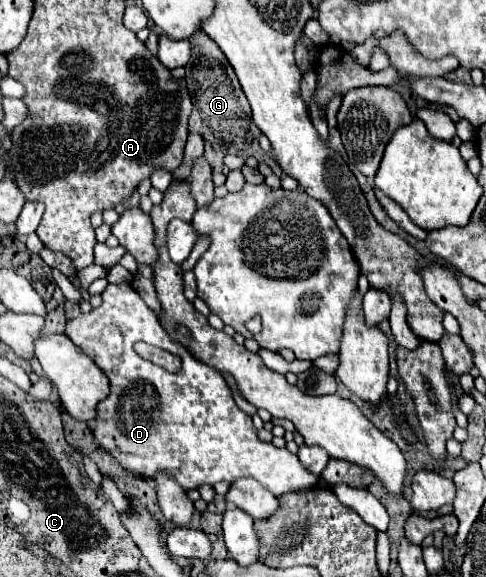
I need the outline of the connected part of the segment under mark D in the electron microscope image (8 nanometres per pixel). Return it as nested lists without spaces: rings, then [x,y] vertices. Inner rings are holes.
[[[128,282],[108,284],[102,292],[102,304],[98,308],[92,308],[88,314],[80,314],[66,322],[66,336],[84,354],[88,354],[110,380],[110,394],[96,408],[92,434],[96,438],[96,444],[112,454],[112,458],[130,474],[138,478],[156,478],[158,474],[168,474],[186,492],[202,484],[232,484],[240,478],[254,478],[276,498],[288,492],[308,490],[318,482],[314,474],[308,474],[300,466],[296,454],[288,452],[286,448],[276,448],[274,444],[258,440],[252,418],[236,406],[222,374],[216,368],[192,358],[192,354],[188,354],[188,350],[180,342],[174,342],[160,326],[154,312],[144,304],[140,294]],[[136,342],[146,342],[180,356],[182,370],[178,374],[170,374],[164,368],[144,360],[134,352]]]

